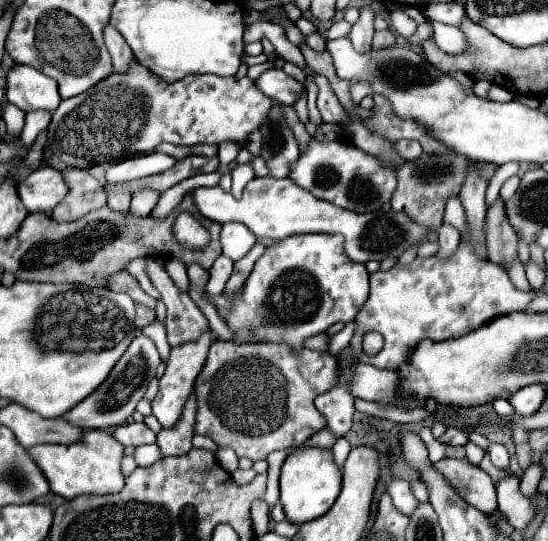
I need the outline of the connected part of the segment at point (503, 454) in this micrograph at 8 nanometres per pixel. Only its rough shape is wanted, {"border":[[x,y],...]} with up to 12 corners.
{"border":[[491,444],[487,452],[493,466],[509,468],[509,454],[505,446]]}

